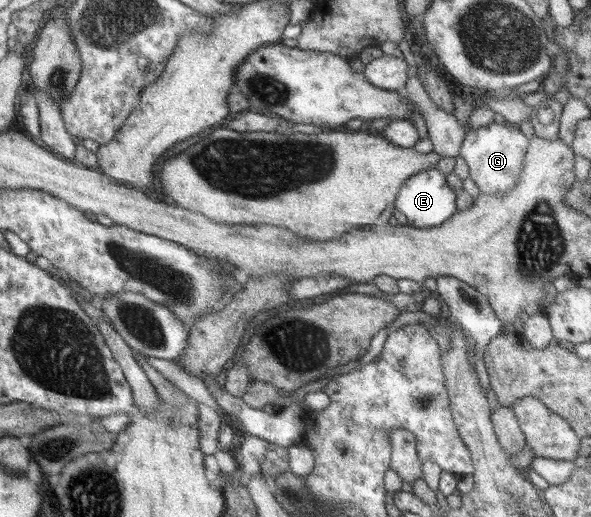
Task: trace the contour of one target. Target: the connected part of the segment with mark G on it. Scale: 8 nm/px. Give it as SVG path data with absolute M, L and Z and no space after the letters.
M496 120L487 126L466 132L460 155L467 162L470 177L475 181L480 193L497 195L506 193L518 185L529 145L530 139L521 132L517 125Z

